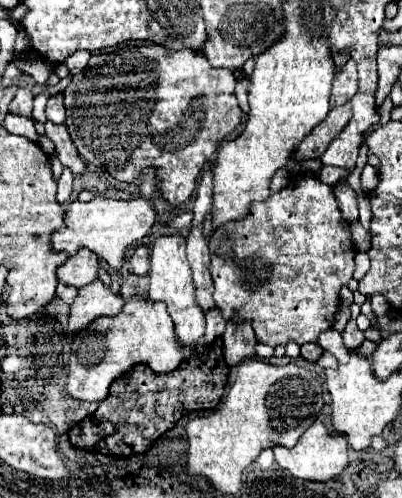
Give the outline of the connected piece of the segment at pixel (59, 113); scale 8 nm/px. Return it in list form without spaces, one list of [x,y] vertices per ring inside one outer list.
[[[58,93],[54,97],[48,99],[48,107],[46,107],[46,117],[54,123],[64,123],[66,117],[66,109],[64,109],[64,95]]]

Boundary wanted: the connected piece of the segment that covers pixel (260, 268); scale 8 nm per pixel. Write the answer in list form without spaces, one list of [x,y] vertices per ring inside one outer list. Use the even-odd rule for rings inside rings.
[[[298,173],[290,179],[290,183],[278,191],[276,195],[270,195],[266,201],[262,203],[254,203],[250,205],[250,215],[246,215],[242,221],[230,221],[230,225],[224,225],[222,229],[214,229],[214,233],[210,235],[210,257],[212,257],[212,279],[214,279],[214,301],[216,301],[216,307],[222,311],[222,315],[226,319],[230,317],[240,317],[240,319],[248,319],[252,321],[252,327],[254,327],[254,333],[256,333],[256,339],[260,343],[268,343],[272,347],[276,345],[286,345],[290,339],[294,339],[298,345],[304,345],[304,343],[316,343],[318,341],[318,335],[326,329],[332,327],[334,323],[334,313],[338,311],[340,307],[340,287],[344,287],[350,279],[352,279],[352,273],[354,273],[354,245],[352,245],[352,239],[350,239],[350,229],[348,229],[348,221],[342,219],[340,215],[340,209],[338,209],[338,203],[334,199],[334,193],[332,193],[332,187],[322,183],[318,177],[312,177],[312,175],[304,175],[304,173]]]

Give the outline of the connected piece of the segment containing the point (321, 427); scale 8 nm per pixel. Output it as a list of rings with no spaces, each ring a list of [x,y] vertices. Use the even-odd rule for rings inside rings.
[[[318,419],[314,421],[298,439],[298,443],[292,449],[286,447],[274,447],[276,463],[282,469],[288,469],[294,477],[306,479],[306,481],[328,481],[342,473],[342,469],[348,465],[348,445],[346,439],[340,433],[328,433],[326,425]]]

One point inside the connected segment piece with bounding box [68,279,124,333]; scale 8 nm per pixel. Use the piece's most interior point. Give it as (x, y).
(96, 299)

